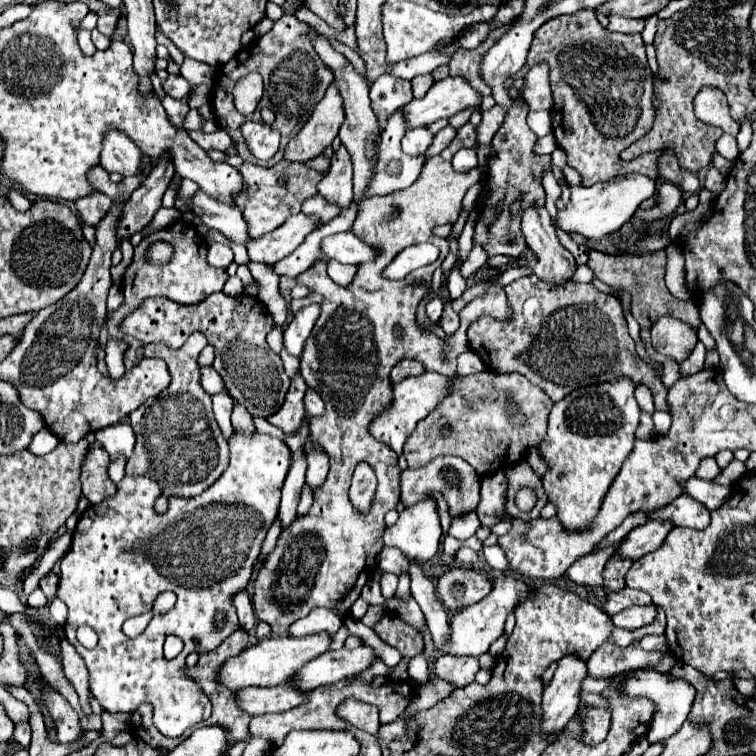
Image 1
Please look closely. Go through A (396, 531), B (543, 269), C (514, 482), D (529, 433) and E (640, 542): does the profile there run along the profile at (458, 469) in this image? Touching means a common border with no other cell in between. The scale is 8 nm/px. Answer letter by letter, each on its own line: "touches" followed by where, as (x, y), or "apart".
A: touches (419, 500)
B: apart
C: apart
D: touches (452, 455)
E: apart

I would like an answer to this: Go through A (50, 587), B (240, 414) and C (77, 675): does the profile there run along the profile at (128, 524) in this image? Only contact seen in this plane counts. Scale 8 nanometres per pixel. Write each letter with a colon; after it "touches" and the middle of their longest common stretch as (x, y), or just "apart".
A: touches (58, 583)
B: touches (245, 434)
C: touches (83, 661)

